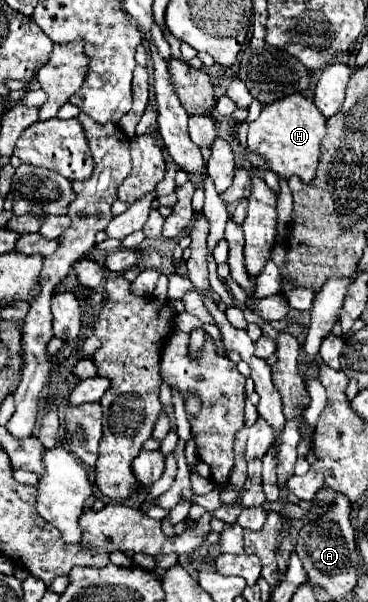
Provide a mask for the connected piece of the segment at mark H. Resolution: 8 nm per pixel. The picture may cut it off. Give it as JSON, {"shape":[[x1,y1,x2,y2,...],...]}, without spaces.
{"shape":[[304,95,284,97,282,101,274,101,274,105,264,107,260,117,250,123,248,149,262,155,266,167,278,177,290,179,292,175,296,175,304,183,310,183,316,175,324,133,326,119,322,117,322,113,318,113,318,107,310,99,306,99]]}

